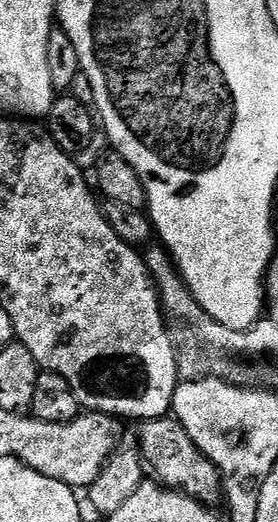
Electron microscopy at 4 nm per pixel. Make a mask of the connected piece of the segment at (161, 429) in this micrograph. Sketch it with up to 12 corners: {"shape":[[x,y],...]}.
{"shape":[[175,417],[141,426],[139,453],[163,485],[221,501],[216,465]]}

